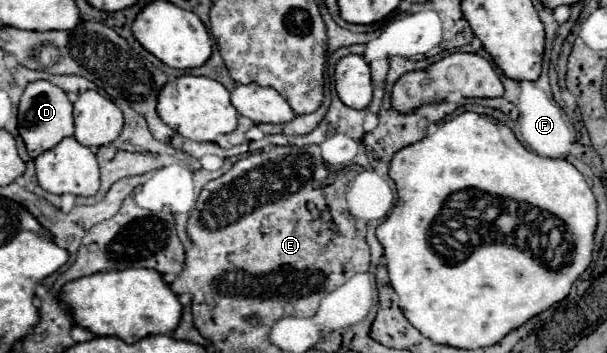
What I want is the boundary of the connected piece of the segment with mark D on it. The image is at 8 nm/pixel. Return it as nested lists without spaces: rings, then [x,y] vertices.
[[[47,80],[31,82],[19,102],[19,134],[23,136],[31,158],[51,150],[63,138],[73,136],[73,104],[69,102],[67,94]]]

